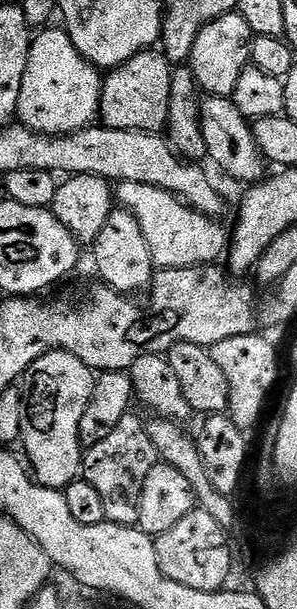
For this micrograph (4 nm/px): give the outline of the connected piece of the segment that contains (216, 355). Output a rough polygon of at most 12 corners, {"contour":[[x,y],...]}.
{"contour":[[264,334],[211,348],[240,429],[261,419],[277,383],[277,351]]}

